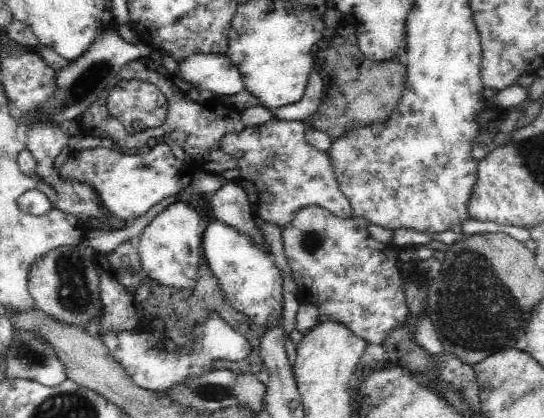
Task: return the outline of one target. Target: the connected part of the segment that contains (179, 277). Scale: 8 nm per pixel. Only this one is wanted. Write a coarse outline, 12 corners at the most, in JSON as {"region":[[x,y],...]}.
{"region":[[167,205],[139,235],[140,268],[193,291],[204,254],[201,216]]}

